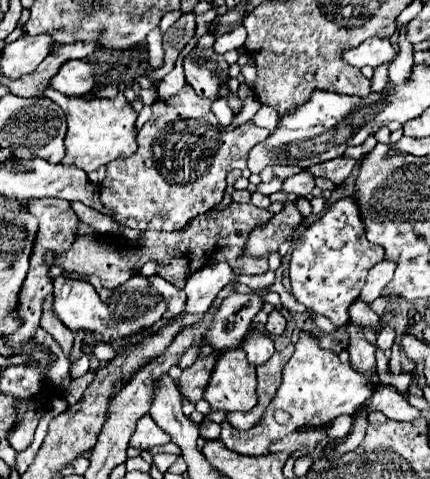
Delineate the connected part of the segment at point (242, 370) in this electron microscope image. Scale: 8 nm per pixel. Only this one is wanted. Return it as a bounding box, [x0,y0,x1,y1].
[204,349,256,413]

